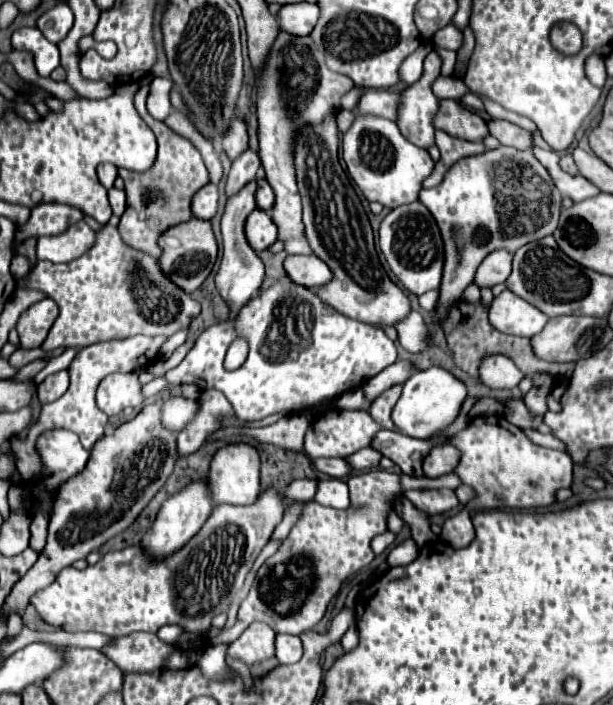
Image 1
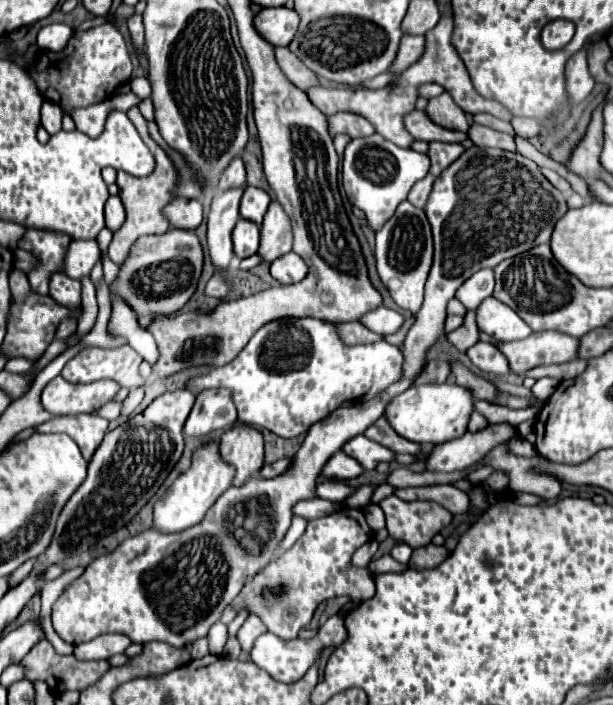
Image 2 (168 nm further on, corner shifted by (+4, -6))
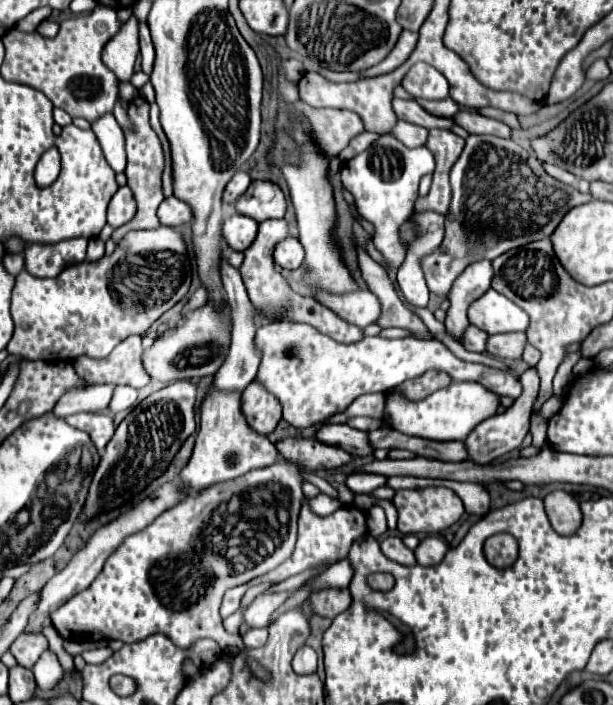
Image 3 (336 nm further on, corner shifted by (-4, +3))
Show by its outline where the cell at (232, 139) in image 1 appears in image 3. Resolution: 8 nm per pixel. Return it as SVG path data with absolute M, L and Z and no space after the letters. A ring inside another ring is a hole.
M238 171L232 179L230 179L230 183L226 185L226 189L224 189L224 197L222 197L222 201L226 203L226 205L232 205L246 189L248 189L248 185L252 183L252 179L248 177L248 173L244 173L244 171Z

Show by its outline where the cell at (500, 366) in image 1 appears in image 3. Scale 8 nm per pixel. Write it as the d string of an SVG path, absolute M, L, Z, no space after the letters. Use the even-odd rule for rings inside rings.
M470 325L464 333L464 339L462 339L462 345L468 349L468 351L478 351L478 353L486 353L486 341L488 341L488 333Z

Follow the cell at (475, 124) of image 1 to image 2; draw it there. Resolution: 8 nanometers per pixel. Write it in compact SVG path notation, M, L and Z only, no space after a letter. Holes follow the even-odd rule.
M422 110L408 112L404 116L404 128L412 134L414 140L424 140L424 142L432 142L432 140L438 140L438 142L464 142L468 138L464 132L448 130L448 128L442 128L442 126L434 124L426 116L426 112L422 112Z

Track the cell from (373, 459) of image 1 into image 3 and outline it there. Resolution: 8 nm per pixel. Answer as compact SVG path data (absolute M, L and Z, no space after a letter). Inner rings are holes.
M284 439L278 445L278 451L284 459L290 459L308 471L318 469L336 469L350 463L354 457L340 447L326 445L316 439Z

